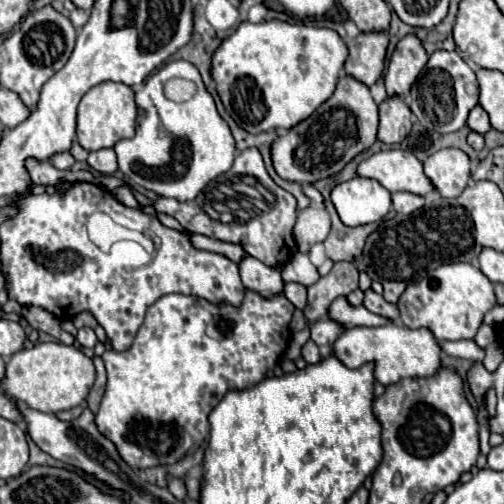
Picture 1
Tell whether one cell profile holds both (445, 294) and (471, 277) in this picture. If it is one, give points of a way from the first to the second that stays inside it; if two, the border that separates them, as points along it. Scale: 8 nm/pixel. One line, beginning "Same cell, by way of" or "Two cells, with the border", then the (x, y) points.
Same cell, by way of (455, 279)

